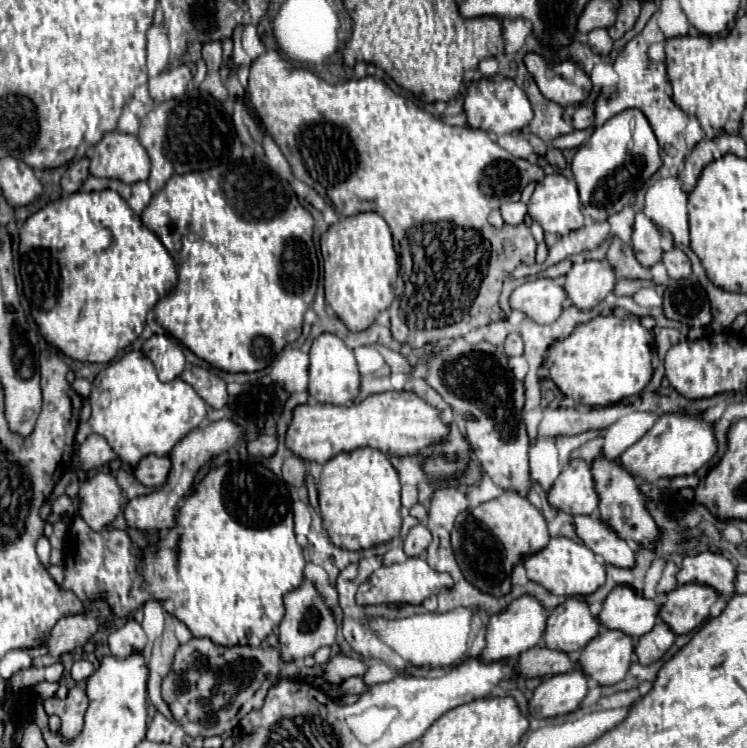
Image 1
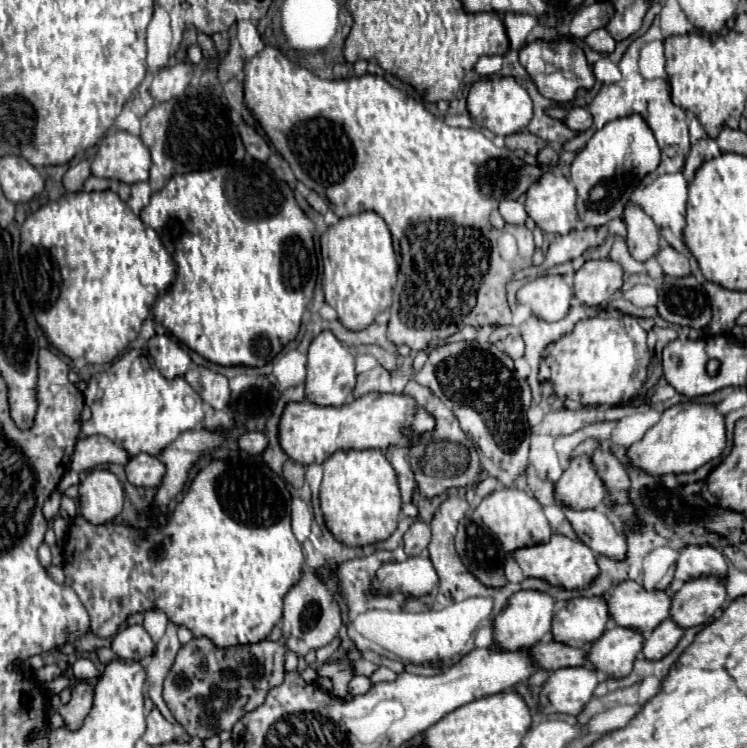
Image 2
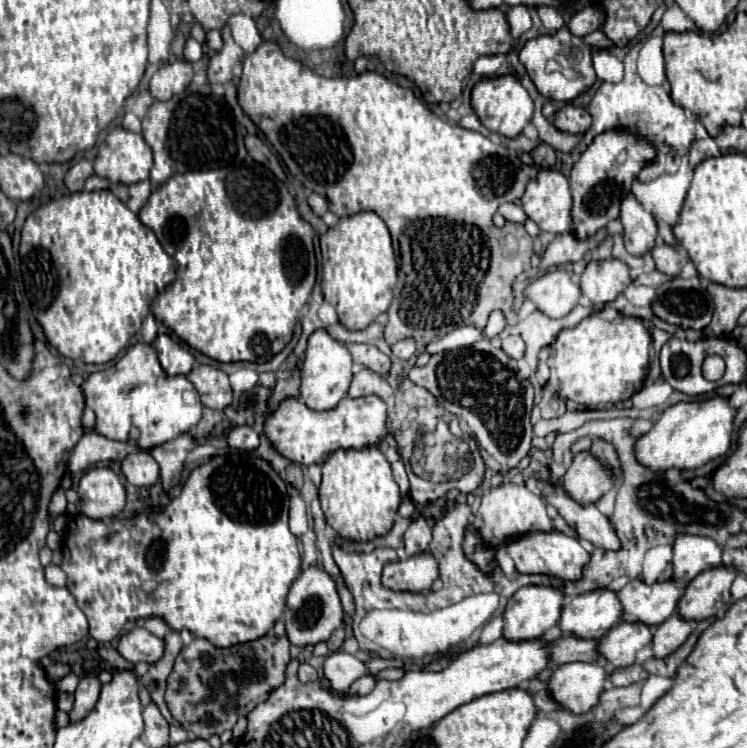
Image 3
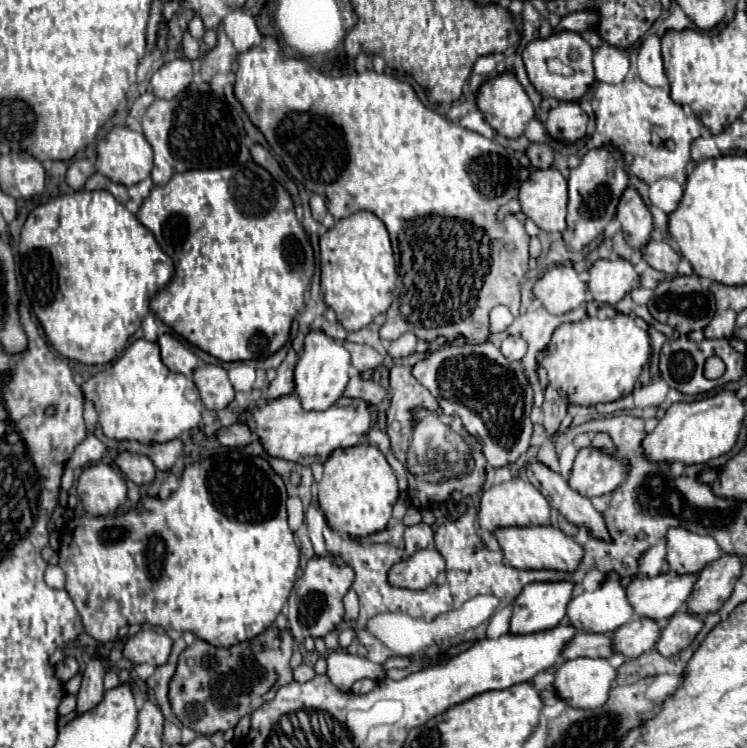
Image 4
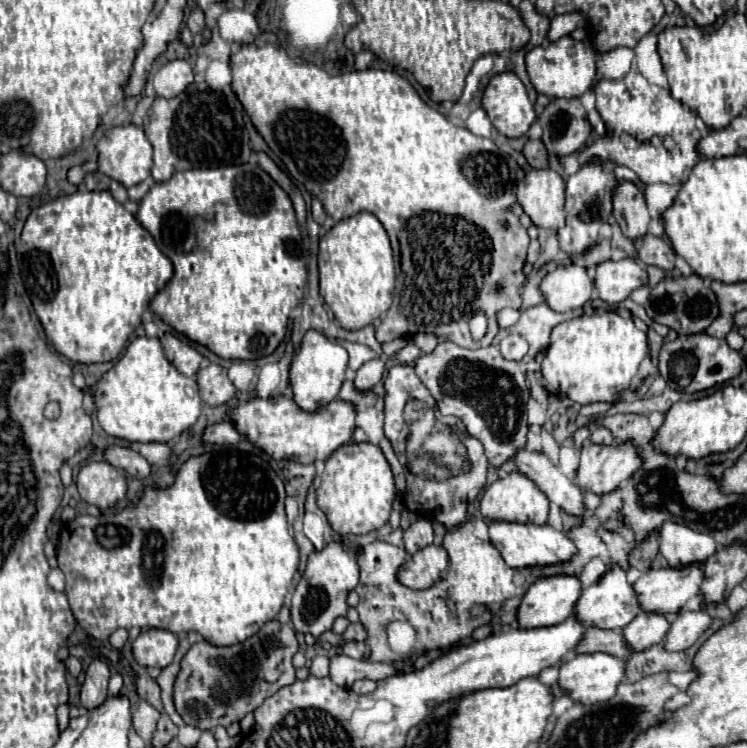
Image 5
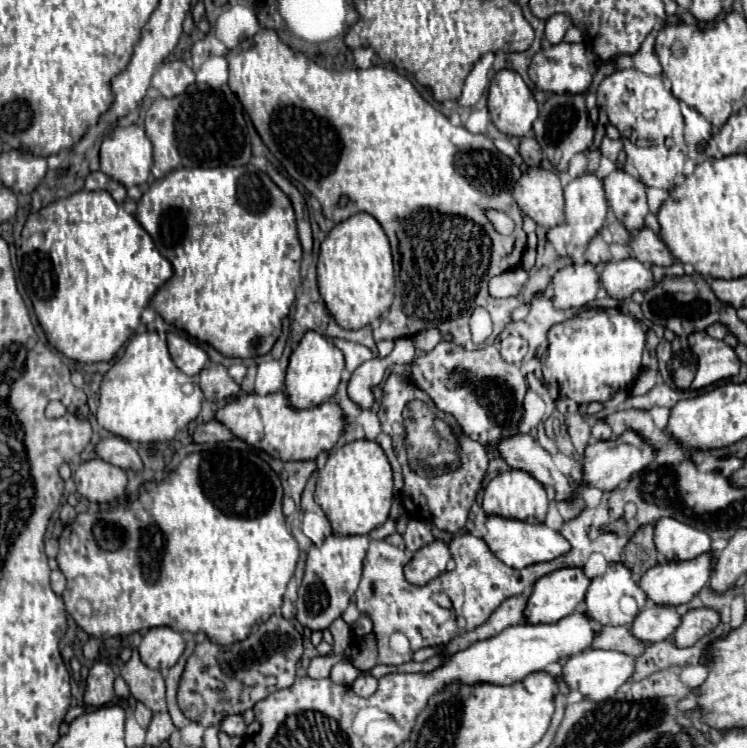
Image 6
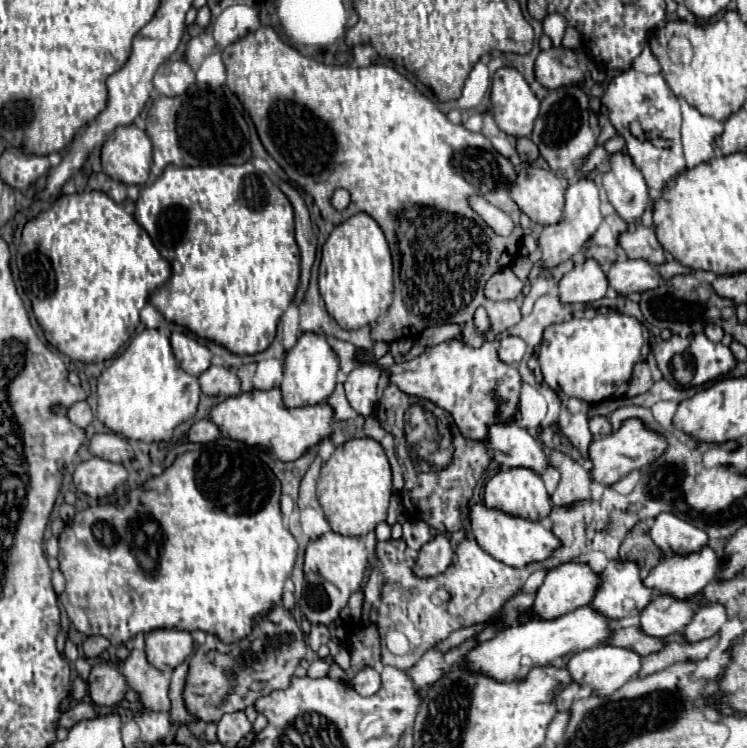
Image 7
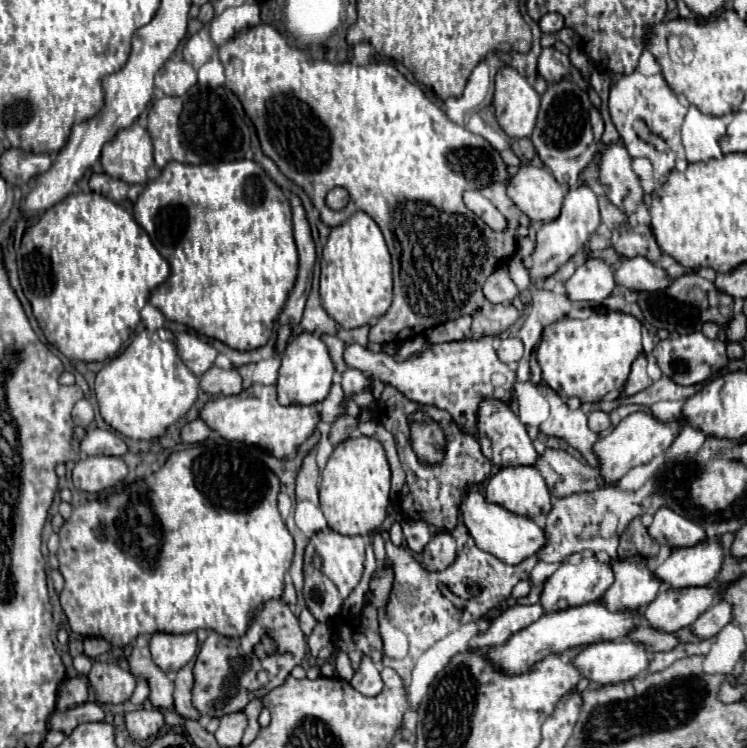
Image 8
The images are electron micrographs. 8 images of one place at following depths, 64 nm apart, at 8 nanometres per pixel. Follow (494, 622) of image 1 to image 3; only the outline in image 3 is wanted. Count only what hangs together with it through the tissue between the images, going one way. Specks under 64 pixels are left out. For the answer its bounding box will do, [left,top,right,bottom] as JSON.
[502,586,562,640]

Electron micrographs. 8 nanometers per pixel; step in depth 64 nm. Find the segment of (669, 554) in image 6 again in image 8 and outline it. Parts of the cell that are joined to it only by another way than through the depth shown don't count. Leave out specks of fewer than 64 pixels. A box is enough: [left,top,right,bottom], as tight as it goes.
[648,508,706,550]

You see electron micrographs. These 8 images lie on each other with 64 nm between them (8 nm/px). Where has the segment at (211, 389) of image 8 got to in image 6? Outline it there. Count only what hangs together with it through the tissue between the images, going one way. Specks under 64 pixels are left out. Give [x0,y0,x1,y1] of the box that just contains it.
[198,364,240,402]

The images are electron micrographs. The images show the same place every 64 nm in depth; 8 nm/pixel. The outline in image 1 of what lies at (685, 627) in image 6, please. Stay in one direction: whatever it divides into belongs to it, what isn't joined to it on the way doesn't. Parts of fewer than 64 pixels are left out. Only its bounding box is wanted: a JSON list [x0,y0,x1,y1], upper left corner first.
[634,622,676,666]

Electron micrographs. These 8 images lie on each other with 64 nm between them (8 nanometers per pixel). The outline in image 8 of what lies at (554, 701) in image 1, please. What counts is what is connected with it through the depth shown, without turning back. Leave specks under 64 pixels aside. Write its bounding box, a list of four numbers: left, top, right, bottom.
[572,638,650,684]

